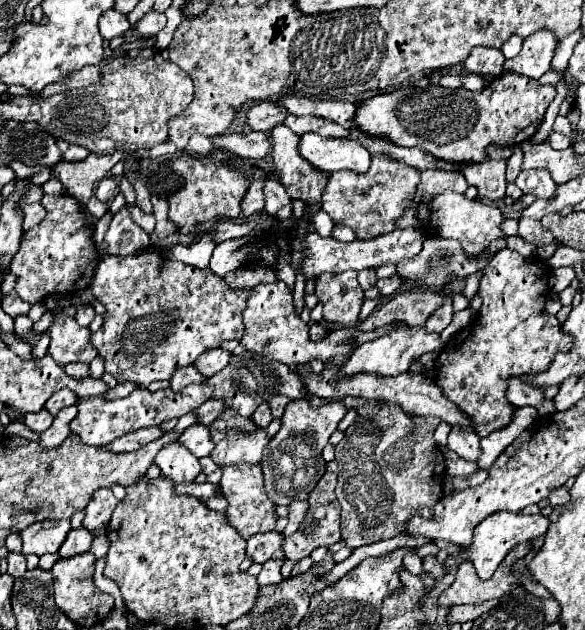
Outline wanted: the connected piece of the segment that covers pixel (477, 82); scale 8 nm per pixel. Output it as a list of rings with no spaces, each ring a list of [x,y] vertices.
[[[464,74],[462,76],[462,88],[476,92],[476,90],[482,90],[482,86],[486,86],[486,84],[478,74]]]

